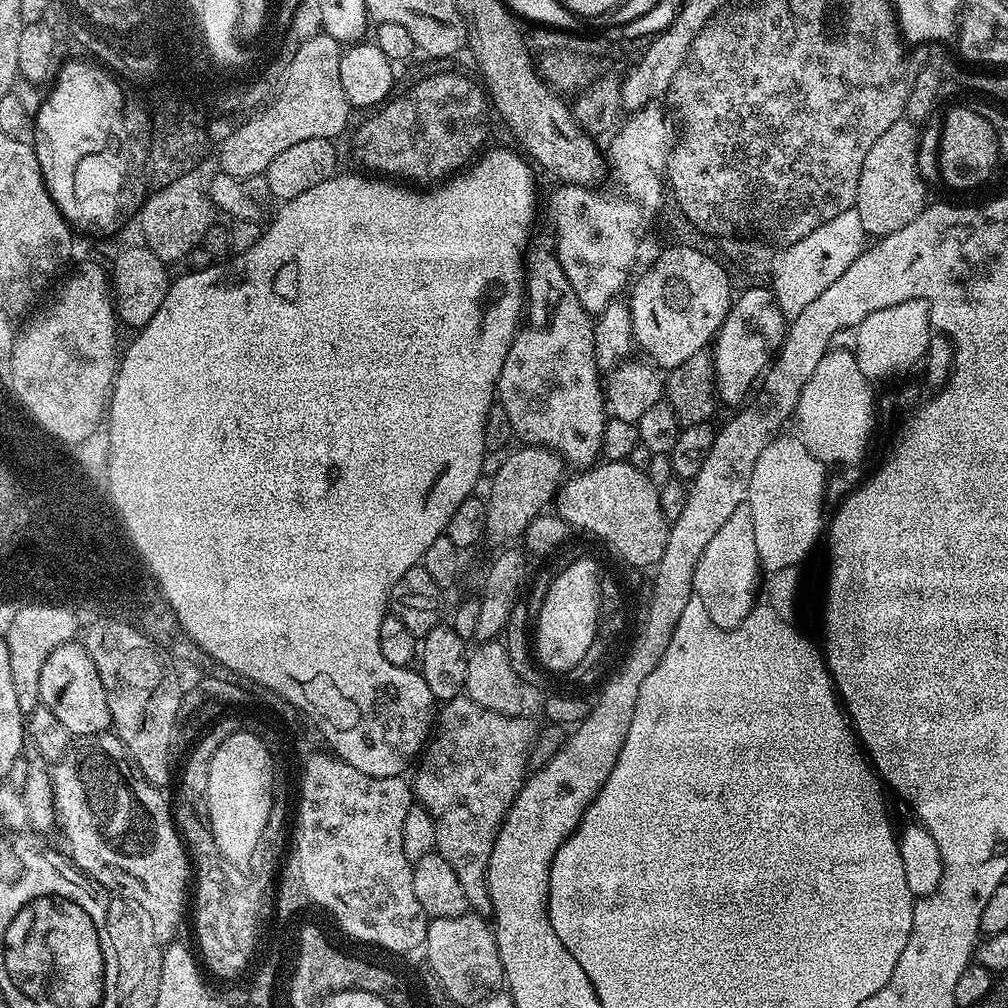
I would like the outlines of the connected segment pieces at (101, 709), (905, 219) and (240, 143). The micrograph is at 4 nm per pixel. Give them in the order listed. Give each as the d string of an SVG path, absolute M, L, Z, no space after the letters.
M83 643L62 644L46 658L39 679L39 691L41 705L48 707L73 737L107 732L112 728L102 678L98 678L98 670Z
M905 118L894 122L894 126L870 146L862 162L855 209L869 237L879 238L900 232L902 226L915 224L926 207L924 180L920 177L920 136L910 120Z
M322 30L308 41L296 56L295 64L289 71L291 76L287 76L288 84L276 104L267 106L261 113L254 113L245 127L219 141L219 171L243 182L261 175L270 162L282 154L282 150L298 142L306 142L306 138L335 141L336 135L347 126L350 113L346 90L342 90L341 51L341 41L332 39Z

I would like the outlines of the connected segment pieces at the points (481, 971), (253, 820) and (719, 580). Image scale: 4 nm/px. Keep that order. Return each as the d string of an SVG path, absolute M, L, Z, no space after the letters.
M465 914L456 918L438 918L428 925L426 949L429 966L451 1003L456 1006L475 1006L497 991L504 980L493 925L480 916L483 915Z
M234 734L232 740L218 746L215 758L210 758L206 789L208 824L224 859L237 866L242 865L244 858L250 858L248 852L252 852L252 844L256 844L260 828L264 828L264 816L268 816L268 780L272 780L272 776L268 776L268 752L264 752L264 748L260 748L260 740L252 740L252 736Z
M738 504L724 525L702 550L694 570L693 595L702 601L710 620L722 629L736 629L752 613L758 602L762 567L756 550L754 523L750 504Z

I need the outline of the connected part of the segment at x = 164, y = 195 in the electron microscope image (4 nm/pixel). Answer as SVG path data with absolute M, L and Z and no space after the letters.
M196 168L193 172L184 170L176 180L157 192L151 193L138 213L140 232L144 235L143 243L162 261L183 261L190 250L201 247L206 230L217 219L218 212L212 199L208 196L208 183L213 173L204 168Z

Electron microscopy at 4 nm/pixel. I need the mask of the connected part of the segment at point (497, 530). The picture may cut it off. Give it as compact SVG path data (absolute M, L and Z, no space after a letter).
M520 446L520 449L509 451L502 470L490 479L488 496L486 495L486 536L490 541L504 546L515 538L523 537L526 526L534 522L536 516L545 511L548 503L557 499L565 479L566 461L551 448L539 446Z

